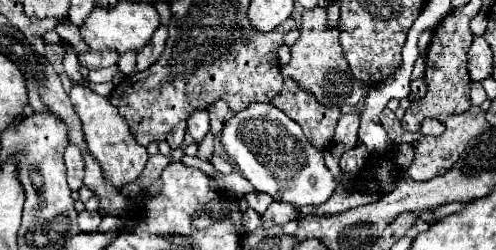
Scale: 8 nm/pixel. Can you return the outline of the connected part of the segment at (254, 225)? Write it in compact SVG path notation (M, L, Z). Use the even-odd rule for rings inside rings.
M248 209L244 213L244 221L242 223L244 223L244 231L246 233L252 233L254 229L258 229L262 225L262 219L260 219L260 215L254 209Z

